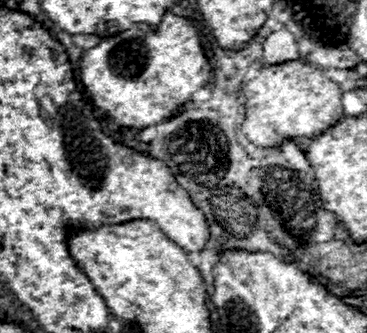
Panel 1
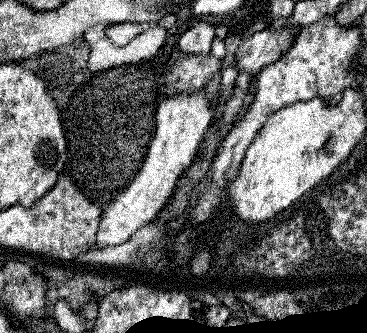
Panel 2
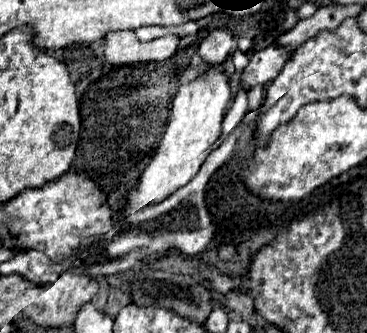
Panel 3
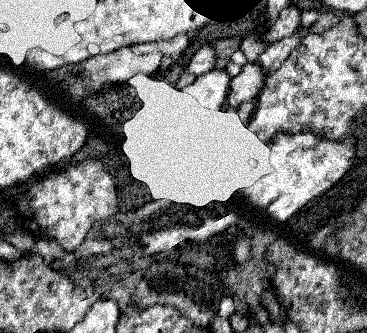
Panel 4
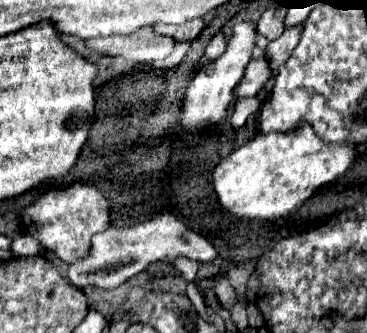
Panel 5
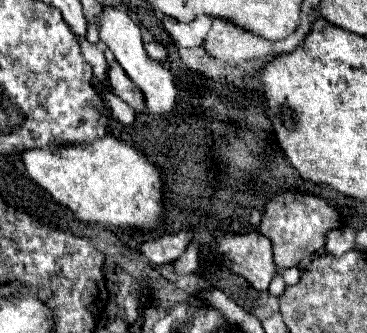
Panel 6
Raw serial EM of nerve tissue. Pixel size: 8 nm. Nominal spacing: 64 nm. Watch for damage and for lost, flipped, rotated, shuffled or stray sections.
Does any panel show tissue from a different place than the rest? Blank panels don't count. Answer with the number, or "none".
1

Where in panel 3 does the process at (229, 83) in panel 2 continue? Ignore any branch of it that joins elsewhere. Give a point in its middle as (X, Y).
(239, 106)

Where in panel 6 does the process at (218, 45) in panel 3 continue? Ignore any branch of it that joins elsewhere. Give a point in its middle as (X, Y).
(155, 51)

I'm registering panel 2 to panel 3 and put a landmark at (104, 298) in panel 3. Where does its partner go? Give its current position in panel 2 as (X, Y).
(81, 292)

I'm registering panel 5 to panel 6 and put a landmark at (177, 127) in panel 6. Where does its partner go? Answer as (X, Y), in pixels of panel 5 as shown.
(189, 127)

